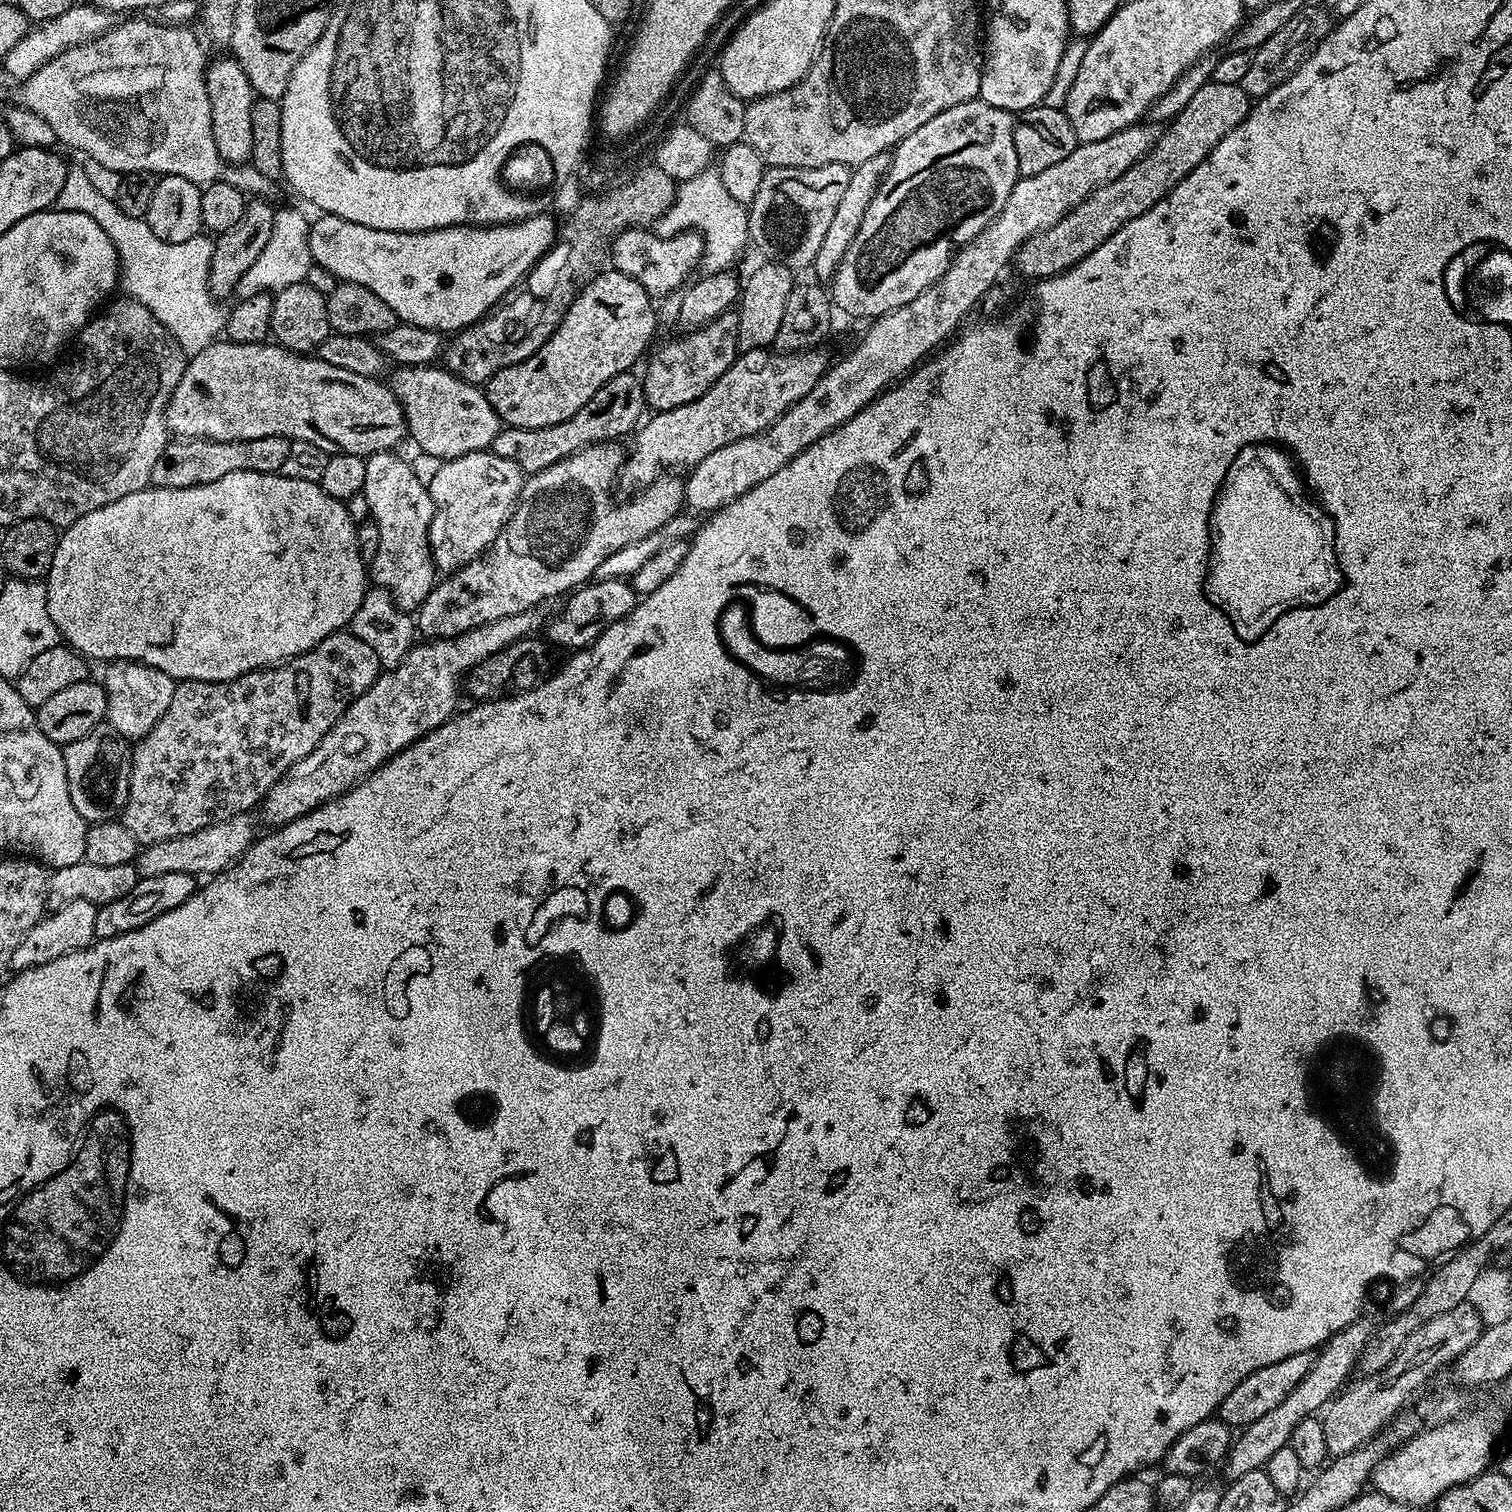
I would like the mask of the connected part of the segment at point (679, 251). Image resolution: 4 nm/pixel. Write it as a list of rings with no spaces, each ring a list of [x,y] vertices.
[[[627,228],[613,239],[610,260],[615,271],[637,280],[648,291],[649,296],[663,298],[669,292],[683,289],[689,279],[688,271],[692,268],[692,248],[682,241],[683,239],[680,238],[661,238],[655,231],[644,228]]]

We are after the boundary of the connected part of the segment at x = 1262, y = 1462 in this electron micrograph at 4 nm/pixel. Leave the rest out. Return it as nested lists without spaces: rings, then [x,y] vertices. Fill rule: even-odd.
[[[1357,1318],[1328,1339],[1322,1345],[1322,1351],[1319,1353],[1321,1356],[1317,1355],[1313,1359],[1310,1374],[1306,1374],[1306,1378],[1302,1378],[1302,1382],[1298,1382],[1298,1386],[1294,1386],[1290,1394],[1286,1394],[1286,1398],[1276,1409],[1250,1422],[1248,1427],[1233,1439],[1232,1447],[1228,1449],[1227,1457],[1222,1464],[1225,1481],[1231,1482],[1242,1478],[1242,1474],[1267,1469],[1270,1458],[1274,1458],[1274,1453],[1288,1447],[1290,1434],[1294,1434],[1294,1426],[1298,1426],[1302,1418],[1317,1415],[1328,1401],[1349,1383],[1353,1375],[1351,1372],[1357,1371],[1362,1350],[1374,1331],[1374,1324],[1364,1319]]]

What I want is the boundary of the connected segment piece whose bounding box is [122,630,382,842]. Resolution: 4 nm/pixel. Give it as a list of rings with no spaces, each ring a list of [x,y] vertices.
[[[339,630],[330,634],[322,642],[315,644],[310,650],[302,654],[293,656],[287,662],[273,664],[267,668],[261,668],[255,672],[247,672],[237,677],[236,680],[222,680],[220,682],[210,682],[206,680],[182,680],[177,683],[174,690],[174,698],[170,698],[170,706],[162,718],[158,718],[156,725],[135,741],[132,748],[132,773],[128,783],[128,800],[124,803],[122,809],[122,823],[129,828],[137,838],[143,838],[145,841],[155,842],[158,840],[169,840],[171,836],[181,834],[192,834],[202,830],[211,824],[220,824],[232,816],[238,816],[247,813],[254,804],[259,805],[263,801],[266,793],[310,750],[316,748],[318,742],[328,731],[336,724],[337,718],[342,715],[344,709],[352,703],[356,697],[361,696],[370,685],[372,685],[377,676],[380,675],[380,659],[362,638],[358,638],[351,630]]]

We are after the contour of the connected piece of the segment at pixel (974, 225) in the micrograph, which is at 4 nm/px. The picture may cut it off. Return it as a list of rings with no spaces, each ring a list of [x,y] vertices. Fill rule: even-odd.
[[[979,98],[970,102],[962,102],[958,106],[950,106],[950,110],[942,110],[926,126],[918,126],[914,134],[910,134],[905,140],[896,145],[890,156],[888,173],[878,186],[870,206],[866,210],[866,218],[862,218],[862,226],[858,226],[858,234],[854,234],[854,242],[850,242],[850,250],[842,258],[838,270],[830,281],[830,299],[837,309],[849,312],[852,316],[868,316],[875,318],[886,314],[890,310],[898,310],[898,306],[906,306],[906,302],[914,302],[918,294],[922,294],[930,285],[936,284],[946,274],[946,270],[952,264],[952,257],[960,251],[963,245],[968,244],[1006,206],[1006,198],[1010,198],[1010,190],[1014,190],[1017,180],[1021,177],[1018,170],[1018,153],[1014,151],[1014,116],[1013,113],[1002,110],[998,106],[990,106],[985,100]]]

